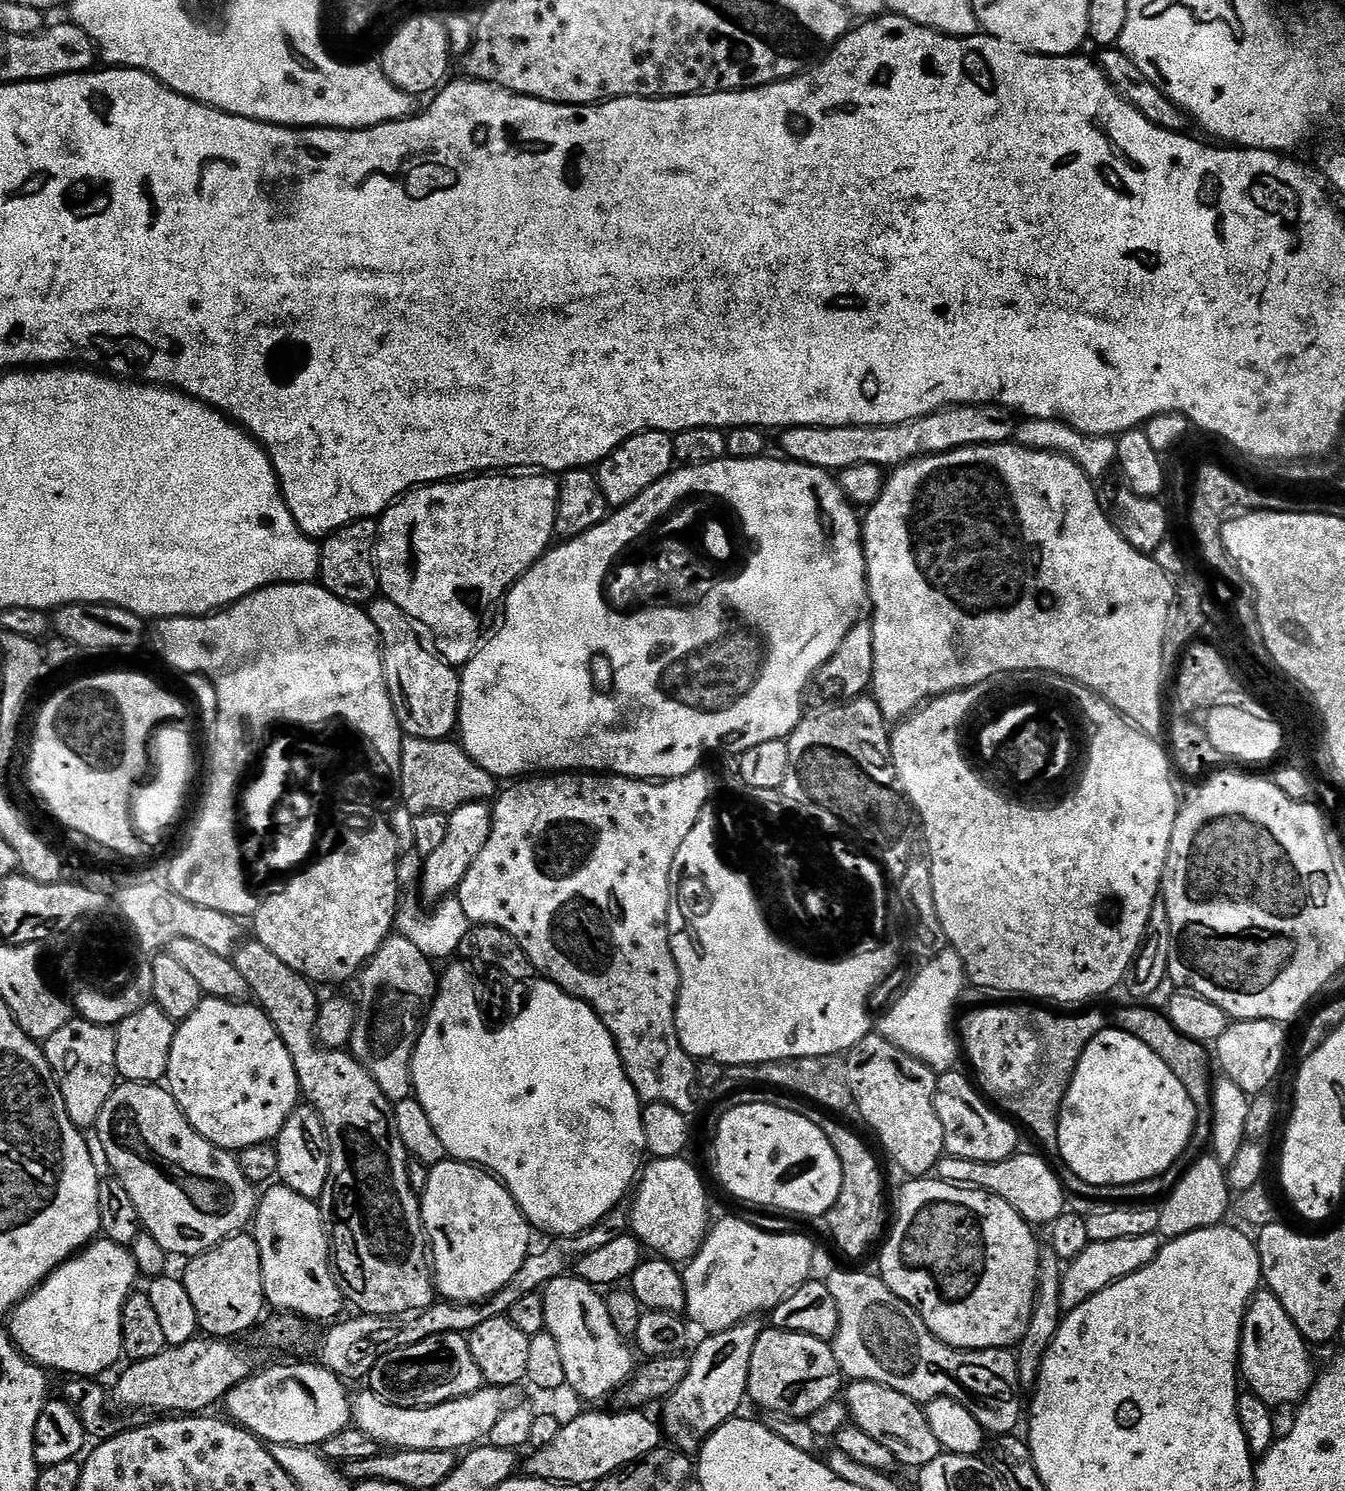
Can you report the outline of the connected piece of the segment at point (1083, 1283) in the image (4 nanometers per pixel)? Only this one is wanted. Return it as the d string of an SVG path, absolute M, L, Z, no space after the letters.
M1159 1235L1142 1238L1117 1238L1114 1242L1090 1242L1078 1258L1067 1261L1060 1278L1061 1309L1071 1310L1082 1306L1094 1294L1106 1290L1114 1282L1150 1266L1156 1255L1160 1253L1162 1240Z

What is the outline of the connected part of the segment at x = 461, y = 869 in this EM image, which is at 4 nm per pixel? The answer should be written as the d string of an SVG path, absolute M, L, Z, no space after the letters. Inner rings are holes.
M472 802L462 805L449 813L445 841L433 854L425 857L422 864L422 894L430 901L437 903L453 895L473 865L474 858L482 852L492 829L492 808L486 802Z

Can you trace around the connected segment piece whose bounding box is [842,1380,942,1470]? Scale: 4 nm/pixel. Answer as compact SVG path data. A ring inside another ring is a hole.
M854 1380L847 1388L842 1399L848 1405L851 1423L866 1430L866 1434L870 1434L870 1438L875 1438L880 1445L888 1447L890 1454L894 1454L897 1465L905 1464L908 1468L919 1470L942 1454L938 1438L934 1438L934 1430L930 1430L924 1408L917 1401L906 1398L906 1394L898 1394L898 1390L882 1386L878 1382Z

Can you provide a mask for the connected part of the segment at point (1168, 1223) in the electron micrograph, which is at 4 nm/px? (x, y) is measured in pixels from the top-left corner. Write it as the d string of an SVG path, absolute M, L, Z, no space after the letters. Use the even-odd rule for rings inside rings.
M1211 1154L1191 1161L1188 1172L1173 1186L1172 1193L1164 1197L1159 1209L1159 1235L1165 1241L1194 1234L1194 1230L1206 1230L1223 1225L1224 1215L1228 1216L1230 1212L1230 1189L1225 1165L1219 1164L1216 1157Z

